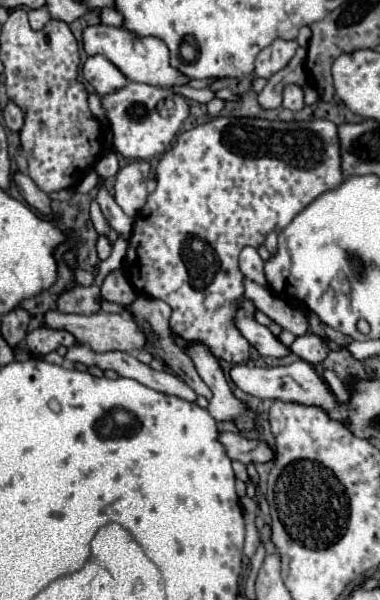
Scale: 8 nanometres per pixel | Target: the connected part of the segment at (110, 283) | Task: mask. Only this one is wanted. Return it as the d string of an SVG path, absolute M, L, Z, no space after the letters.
M115 270L110 273L101 286L101 298L110 302L121 304L125 308L125 314L131 316L129 306L137 300L137 290L127 280L123 270Z

